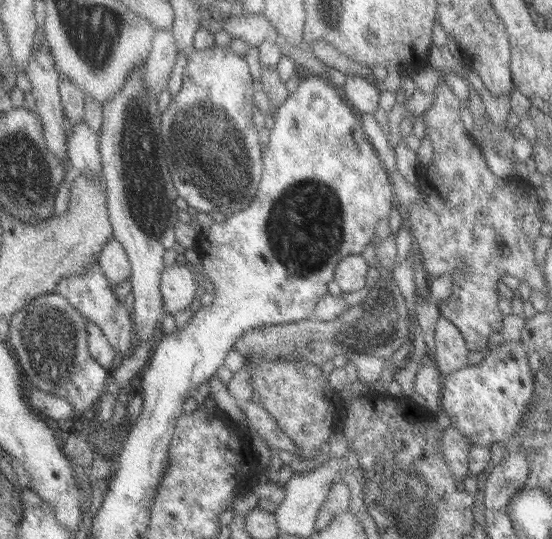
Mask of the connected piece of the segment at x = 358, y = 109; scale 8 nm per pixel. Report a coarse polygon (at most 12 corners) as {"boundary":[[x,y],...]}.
{"boundary":[[347,76],[346,100],[359,116],[373,114],[380,91],[360,76]]}

